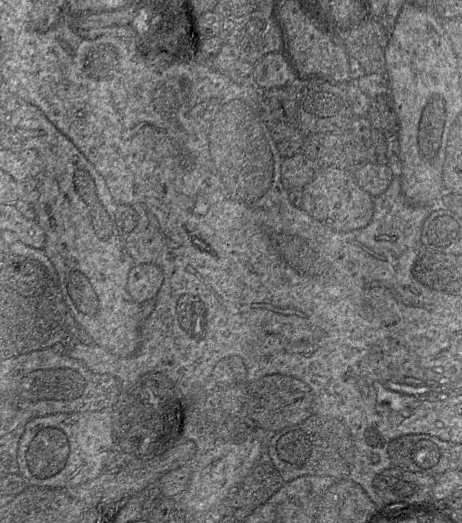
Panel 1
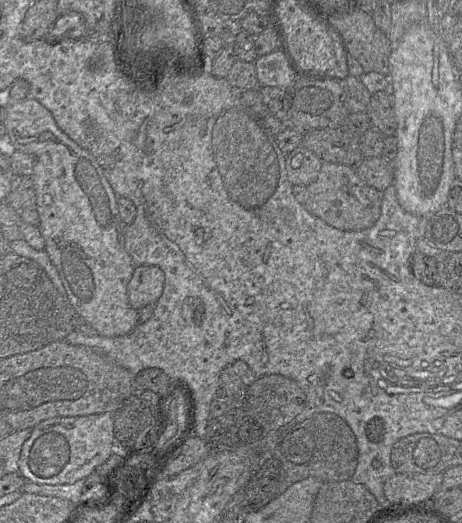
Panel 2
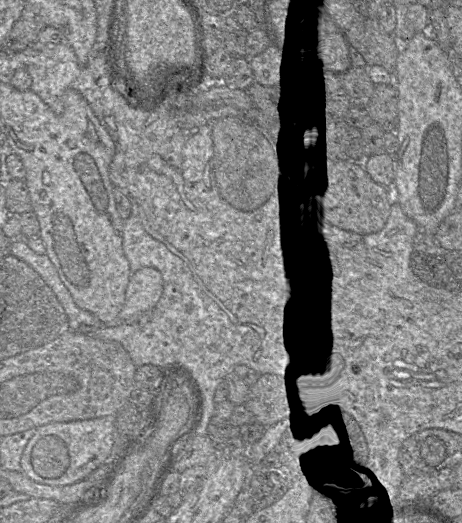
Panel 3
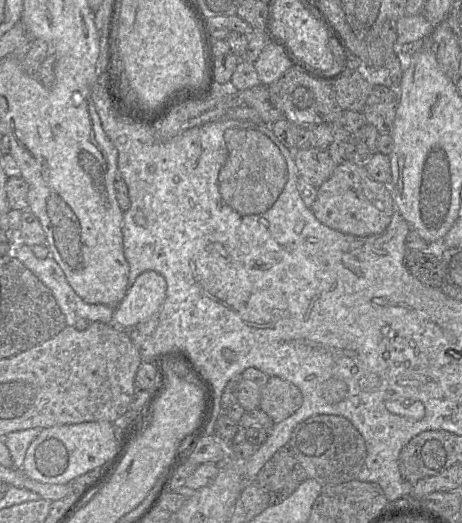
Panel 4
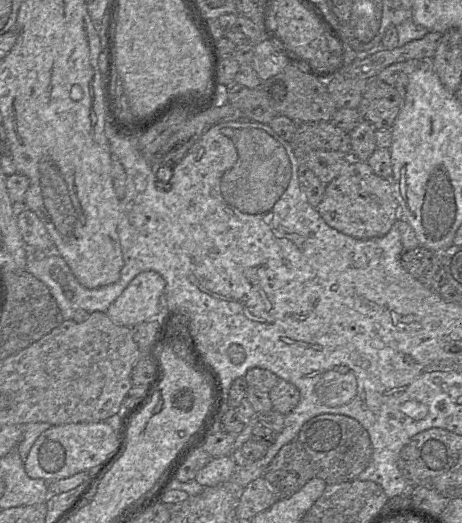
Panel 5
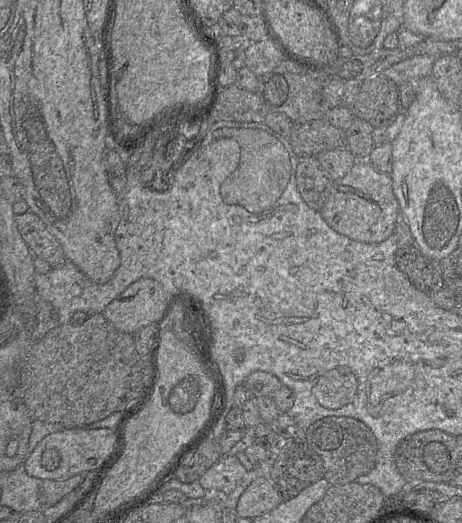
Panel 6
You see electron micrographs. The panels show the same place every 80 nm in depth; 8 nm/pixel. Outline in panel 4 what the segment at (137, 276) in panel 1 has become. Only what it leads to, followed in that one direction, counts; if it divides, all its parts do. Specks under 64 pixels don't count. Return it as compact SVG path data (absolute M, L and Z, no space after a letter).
M156 271L141 273L114 310L113 324L131 329L139 322L158 315L166 297L167 283Z

